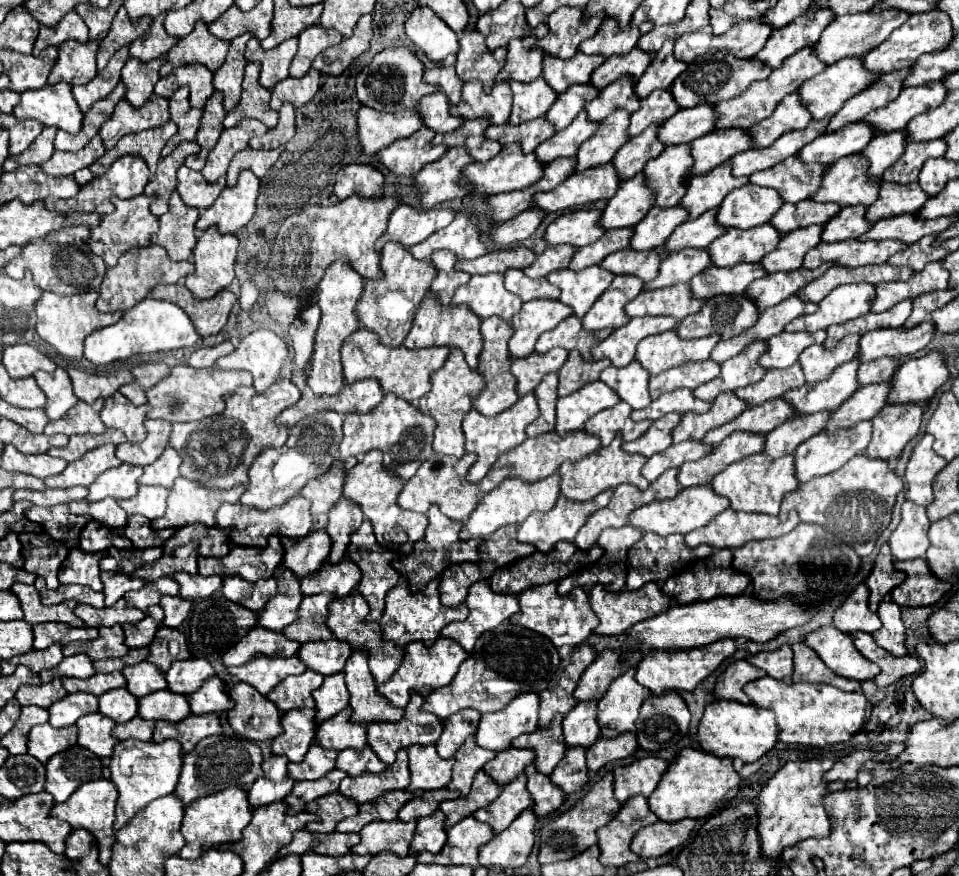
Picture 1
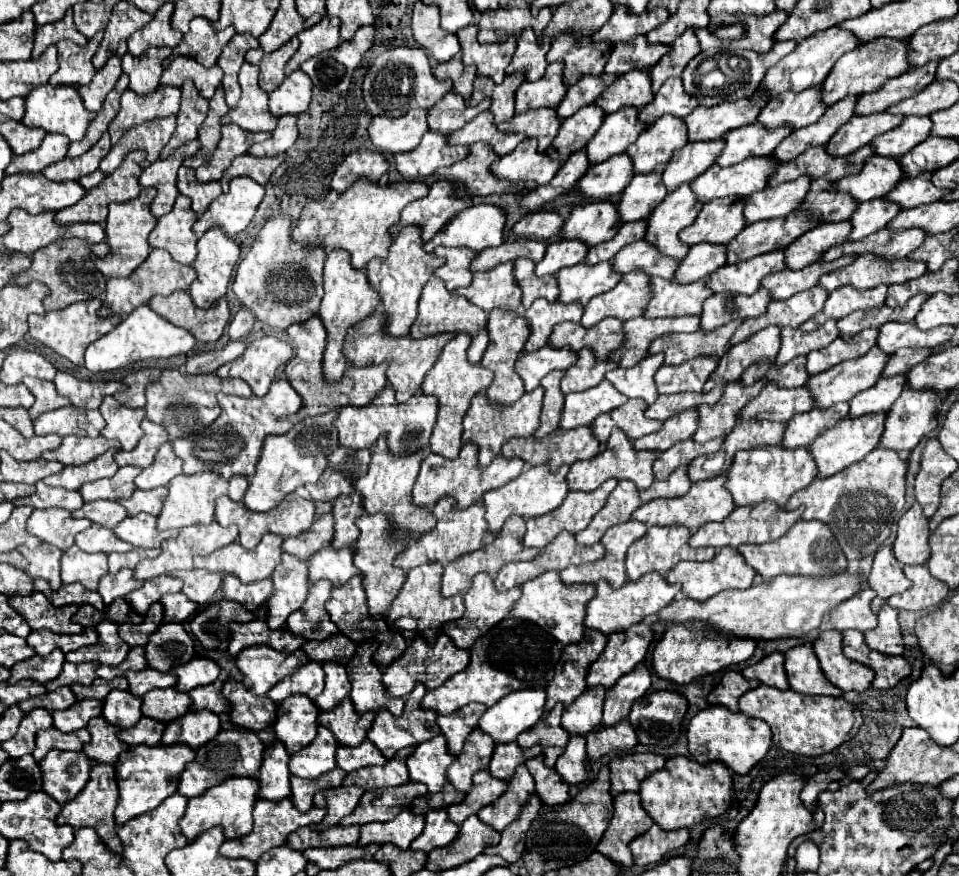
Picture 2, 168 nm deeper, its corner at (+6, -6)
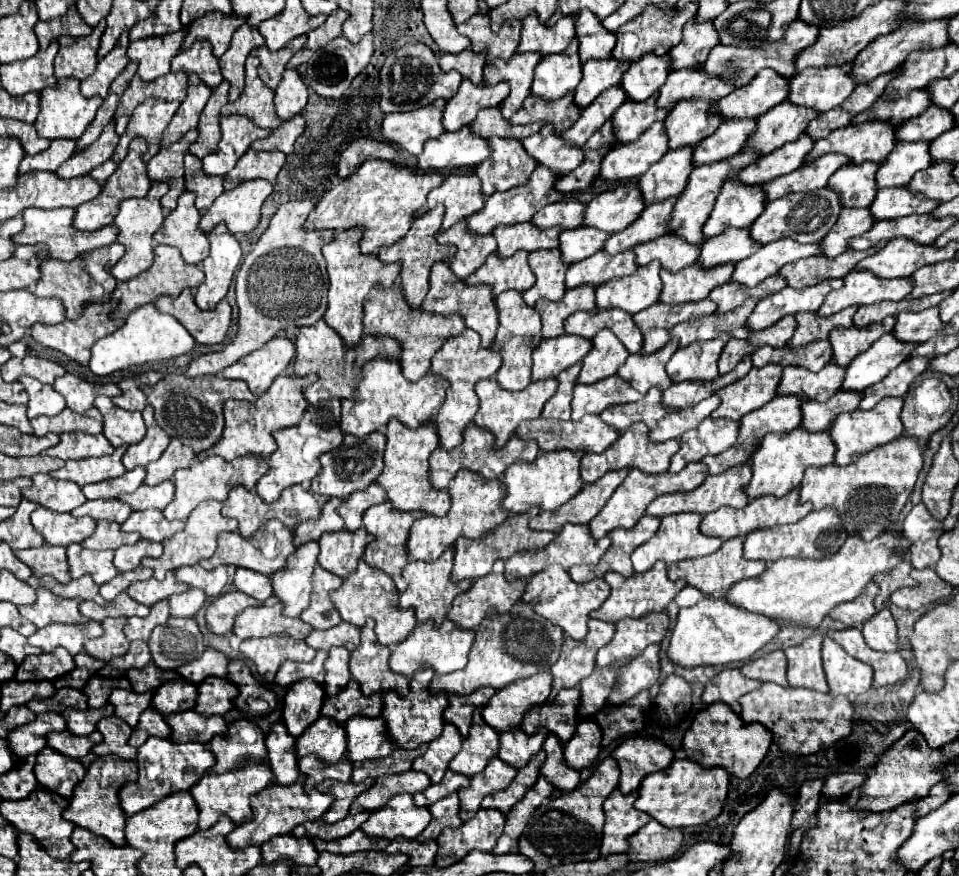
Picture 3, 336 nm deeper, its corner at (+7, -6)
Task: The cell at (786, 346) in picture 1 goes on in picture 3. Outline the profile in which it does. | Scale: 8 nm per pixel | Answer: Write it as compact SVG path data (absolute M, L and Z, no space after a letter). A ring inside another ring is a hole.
M853 305L849 309L843 309L835 315L829 315L829 317L821 317L817 313L811 313L811 311L803 311L803 313L797 313L797 329L795 329L795 335L791 337L789 341L789 347L801 347L801 345L809 345L813 341L819 341L819 339L827 339L829 331L837 329L837 327L849 327L853 325L853 315L859 307Z

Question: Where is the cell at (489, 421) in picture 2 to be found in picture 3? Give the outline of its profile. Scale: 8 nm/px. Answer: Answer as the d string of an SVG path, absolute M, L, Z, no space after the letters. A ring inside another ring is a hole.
M481 379L477 385L475 385L475 393L479 395L479 411L473 419L475 425L479 427L485 427L489 429L491 433L495 433L497 437L497 443L495 447L501 447L503 443L507 443L507 439L515 433L517 425L523 421L523 419L535 419L541 415L543 411L543 405L553 397L557 389L557 379L545 379L545 381L537 381L537 383L529 383L523 391L505 391L501 387L497 387L497 381L495 379Z

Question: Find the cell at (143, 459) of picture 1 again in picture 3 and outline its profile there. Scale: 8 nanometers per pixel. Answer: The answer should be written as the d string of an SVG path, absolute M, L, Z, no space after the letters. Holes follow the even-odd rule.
M147 405L143 409L143 419L145 419L145 425L147 425L147 435L139 443L131 445L127 449L127 453L123 455L123 465L127 469L157 461L171 441L169 435L161 427L157 427L157 423L153 419L153 407L151 405Z

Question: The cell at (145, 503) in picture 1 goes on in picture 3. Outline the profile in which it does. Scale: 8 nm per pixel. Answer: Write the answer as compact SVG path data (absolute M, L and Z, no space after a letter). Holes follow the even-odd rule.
M165 481L161 485L149 487L149 485L141 485L137 491L133 493L125 493L119 499L129 503L135 511L143 511L143 509L165 509L171 499L175 495L175 483L173 481Z

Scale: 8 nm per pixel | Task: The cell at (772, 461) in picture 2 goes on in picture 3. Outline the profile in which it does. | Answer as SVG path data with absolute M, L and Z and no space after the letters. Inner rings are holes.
M797 427L785 435L769 433L751 457L753 479L745 487L745 493L749 495L749 499L763 497L763 495L783 497L785 493L789 493L791 489L795 489L801 483L807 467L829 465L829 463L833 463L833 455L835 455L835 447L833 447L833 439L829 439L829 431L809 433L803 427Z

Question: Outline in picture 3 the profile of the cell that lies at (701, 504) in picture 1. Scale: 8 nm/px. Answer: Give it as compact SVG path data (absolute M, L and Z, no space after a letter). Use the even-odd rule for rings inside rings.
M749 463L731 467L729 471L723 471L721 475L709 475L705 479L703 485L699 485L697 489L689 491L689 493L667 493L667 495L659 495L653 500L653 503L646 509L646 514L655 515L655 517L665 517L671 514L683 513L683 511L695 511L701 515L707 515L723 505L729 505L733 509L741 509L749 503L749 497L745 495L745 491L741 491L741 487L745 487L745 483L749 483Z

